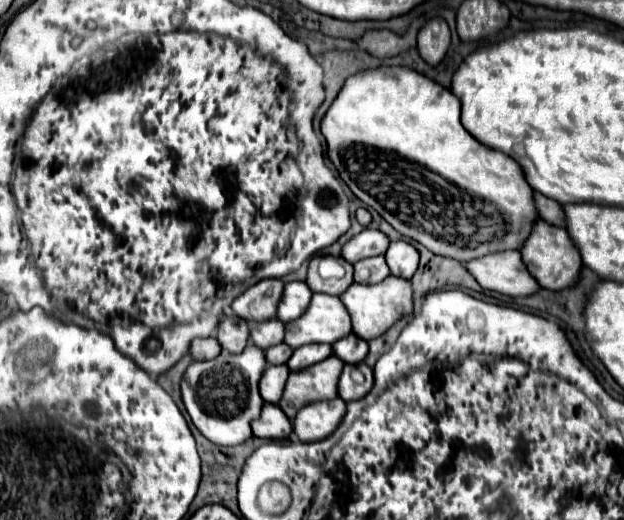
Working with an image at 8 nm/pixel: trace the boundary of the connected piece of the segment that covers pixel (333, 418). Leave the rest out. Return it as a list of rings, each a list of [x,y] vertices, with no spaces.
[[[341,398],[307,404],[293,420],[293,432],[301,442],[323,440],[335,432],[347,412],[347,404]]]

